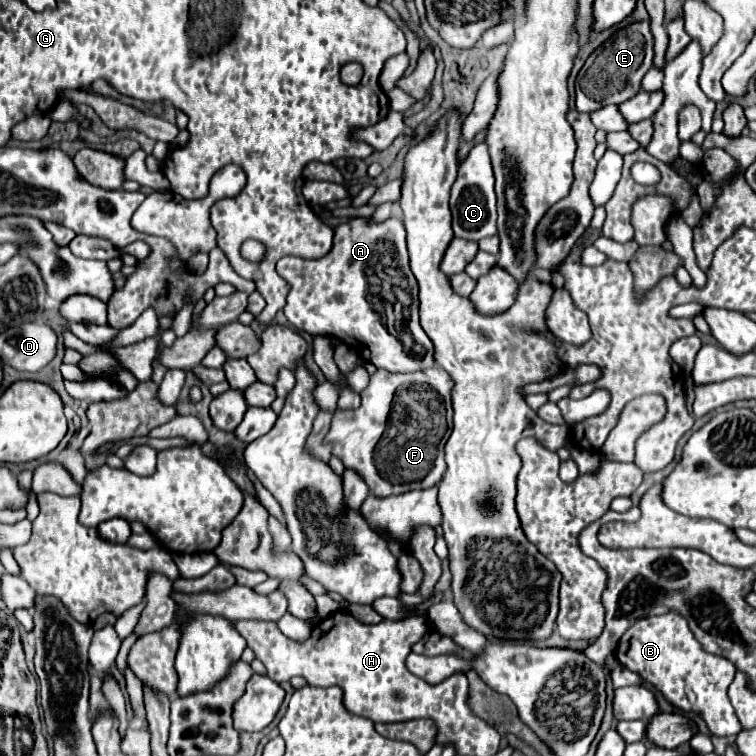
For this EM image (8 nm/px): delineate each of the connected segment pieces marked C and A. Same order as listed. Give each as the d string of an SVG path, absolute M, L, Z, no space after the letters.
M476 144L468 158L458 166L458 178L452 186L450 210L452 210L452 230L456 238L482 240L496 234L496 196L494 196L494 174L486 144Z
M352 218L334 228L334 246L324 258L302 260L296 256L284 256L278 262L278 274L292 286L284 316L294 328L306 330L312 336L336 336L352 346L362 360L388 372L416 372L436 364L432 340L418 322L418 282L408 264L406 230L402 220L390 218L384 224L368 224L366 218Z

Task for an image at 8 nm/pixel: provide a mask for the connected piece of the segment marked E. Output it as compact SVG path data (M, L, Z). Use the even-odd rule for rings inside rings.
M636 22L636 24L630 24L628 28L624 28L622 32L618 30L610 40L604 42L604 46L600 46L588 58L588 68L582 68L578 72L578 76L576 76L576 110L590 114L594 110L600 110L600 106L620 104L620 102L636 96L640 92L642 76L652 66L652 58L654 58L654 36L650 32L650 24L648 22Z

